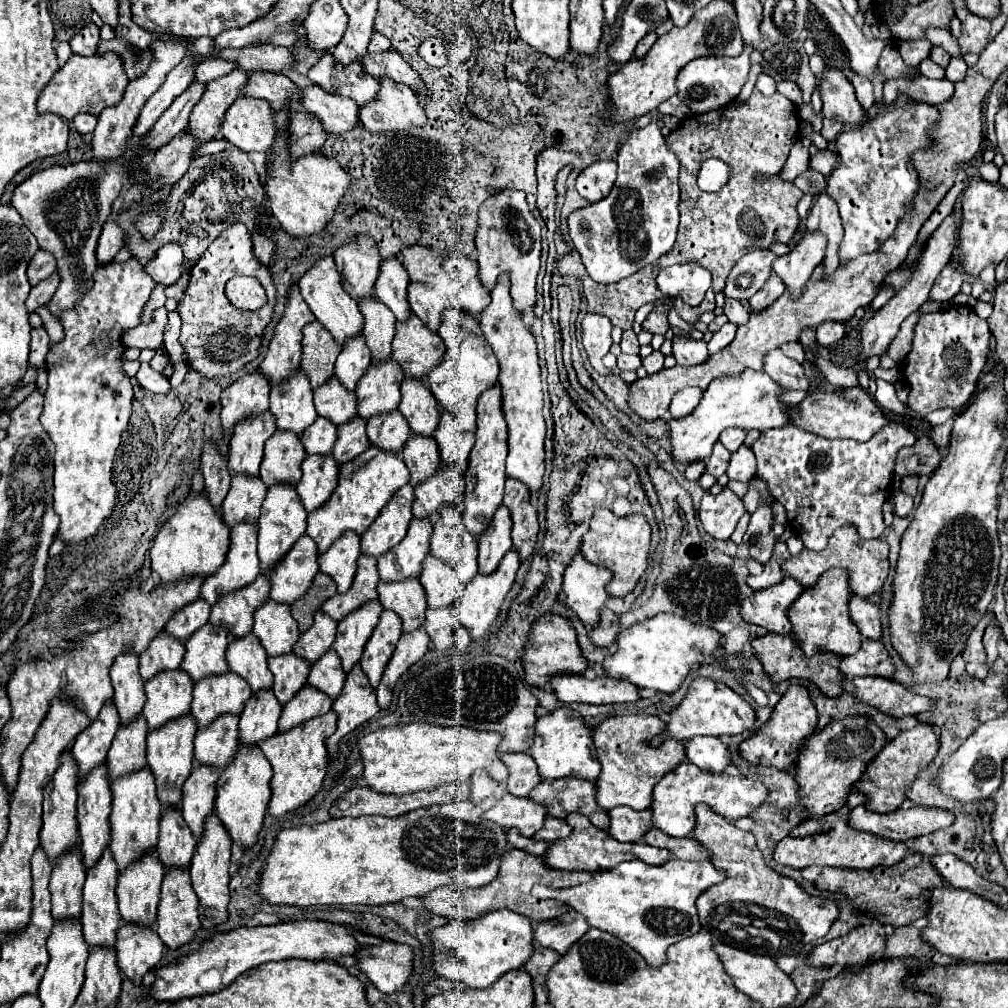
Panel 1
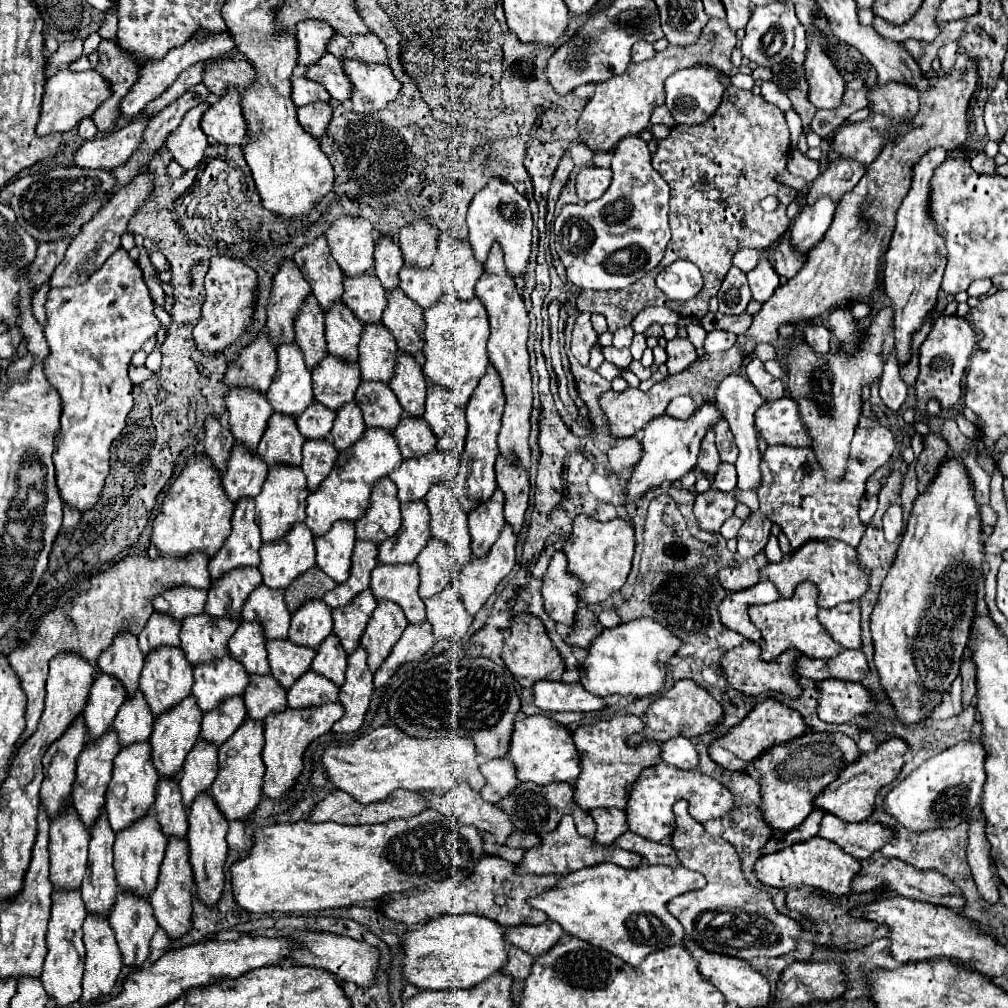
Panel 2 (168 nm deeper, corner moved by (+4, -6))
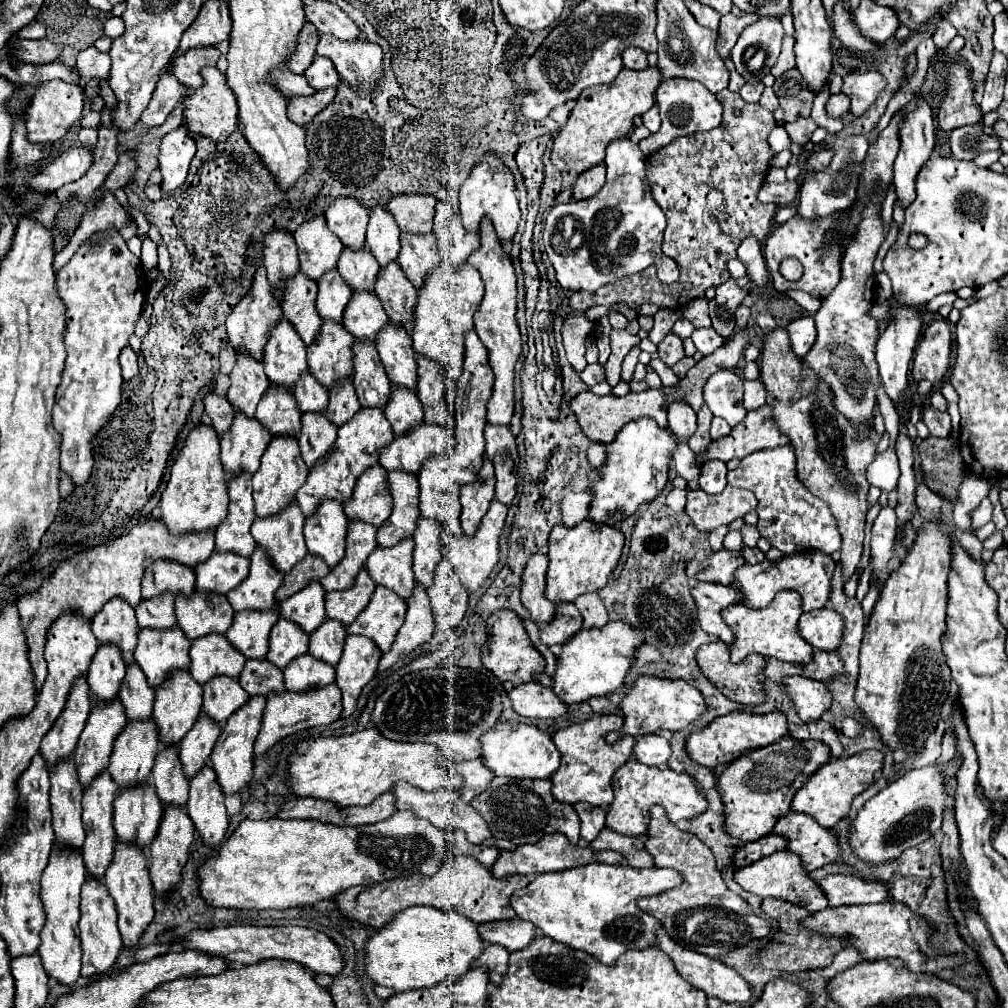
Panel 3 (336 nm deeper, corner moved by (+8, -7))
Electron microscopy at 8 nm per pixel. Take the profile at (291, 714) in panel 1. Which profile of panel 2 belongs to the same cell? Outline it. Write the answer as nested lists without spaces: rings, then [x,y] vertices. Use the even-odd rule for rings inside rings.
[[[311,669],[307,673],[303,673],[287,691],[289,707],[293,707],[293,709],[323,705],[327,701],[335,701],[337,695],[339,695],[339,687],[331,679],[319,675]]]

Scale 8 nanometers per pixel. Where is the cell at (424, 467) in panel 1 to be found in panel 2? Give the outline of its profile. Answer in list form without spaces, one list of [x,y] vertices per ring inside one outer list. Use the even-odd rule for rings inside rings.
[[[403,415],[397,427],[393,429],[393,437],[397,439],[397,445],[401,449],[403,459],[419,457],[435,449],[435,435],[431,433],[429,425],[423,417],[409,417]]]

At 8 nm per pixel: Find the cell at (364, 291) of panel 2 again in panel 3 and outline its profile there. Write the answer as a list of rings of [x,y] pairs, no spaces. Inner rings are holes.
[[[345,248],[337,264],[337,272],[353,292],[373,292],[379,270],[379,262],[375,262],[367,248],[359,252]]]

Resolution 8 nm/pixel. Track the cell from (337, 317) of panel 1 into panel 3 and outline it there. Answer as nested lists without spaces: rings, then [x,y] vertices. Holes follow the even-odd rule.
[[[315,216],[313,220],[305,222],[301,230],[295,230],[293,238],[299,248],[301,272],[309,280],[319,282],[323,274],[337,268],[343,246],[339,238],[327,230],[325,216]]]

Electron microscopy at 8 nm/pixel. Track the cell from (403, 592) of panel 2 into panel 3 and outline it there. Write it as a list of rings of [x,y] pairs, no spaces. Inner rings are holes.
[[[403,540],[399,546],[381,548],[377,546],[365,562],[365,570],[377,586],[393,590],[403,600],[409,600],[415,590],[415,578],[411,570],[413,540]]]

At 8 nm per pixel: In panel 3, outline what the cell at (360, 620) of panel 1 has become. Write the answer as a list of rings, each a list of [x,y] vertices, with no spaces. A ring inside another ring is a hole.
[[[365,570],[355,580],[355,586],[351,590],[343,592],[331,592],[325,596],[325,608],[329,620],[339,620],[343,626],[349,626],[369,604],[371,594],[375,590],[373,580]]]

